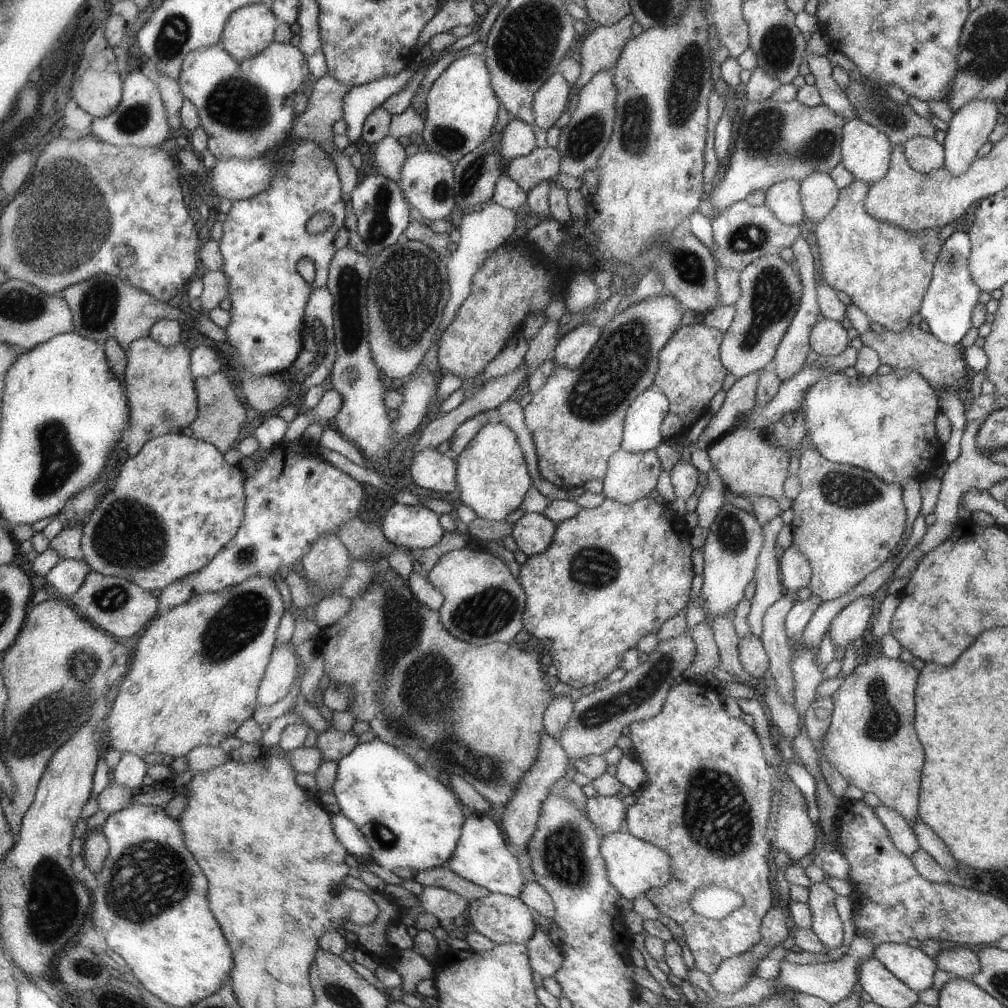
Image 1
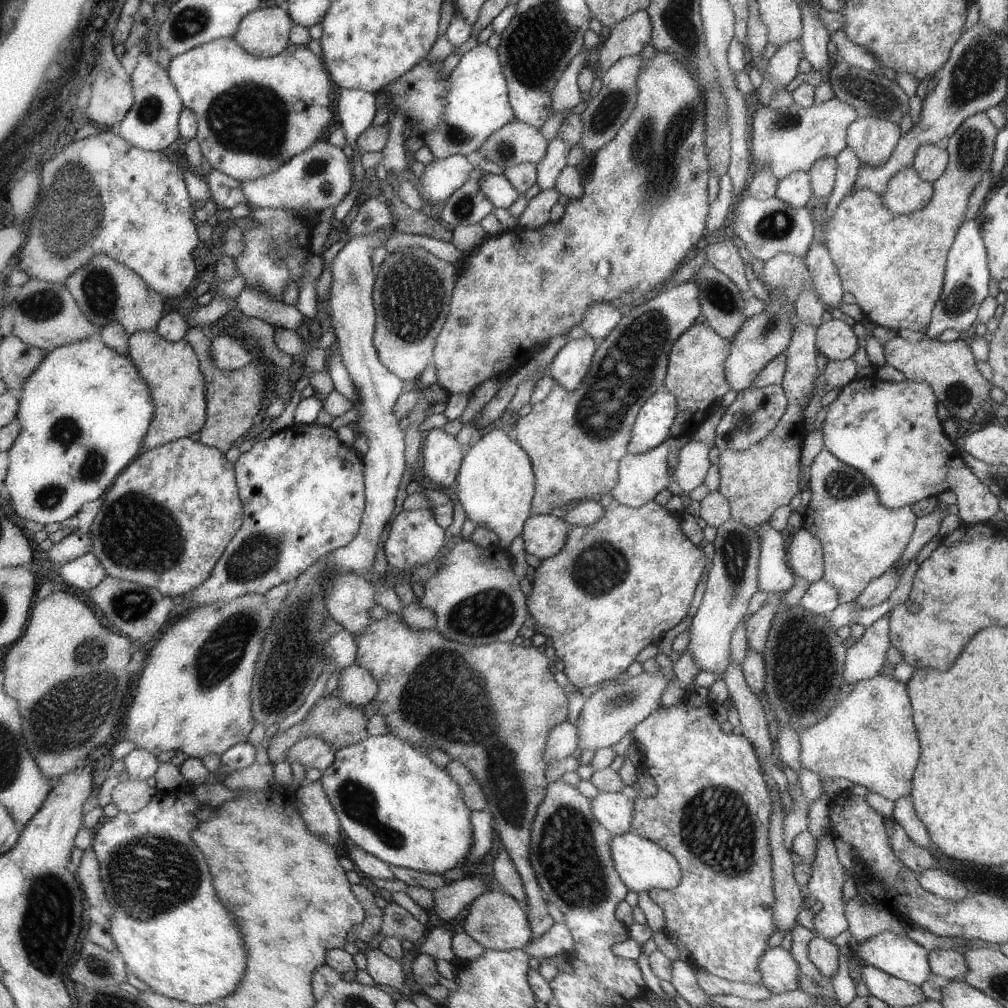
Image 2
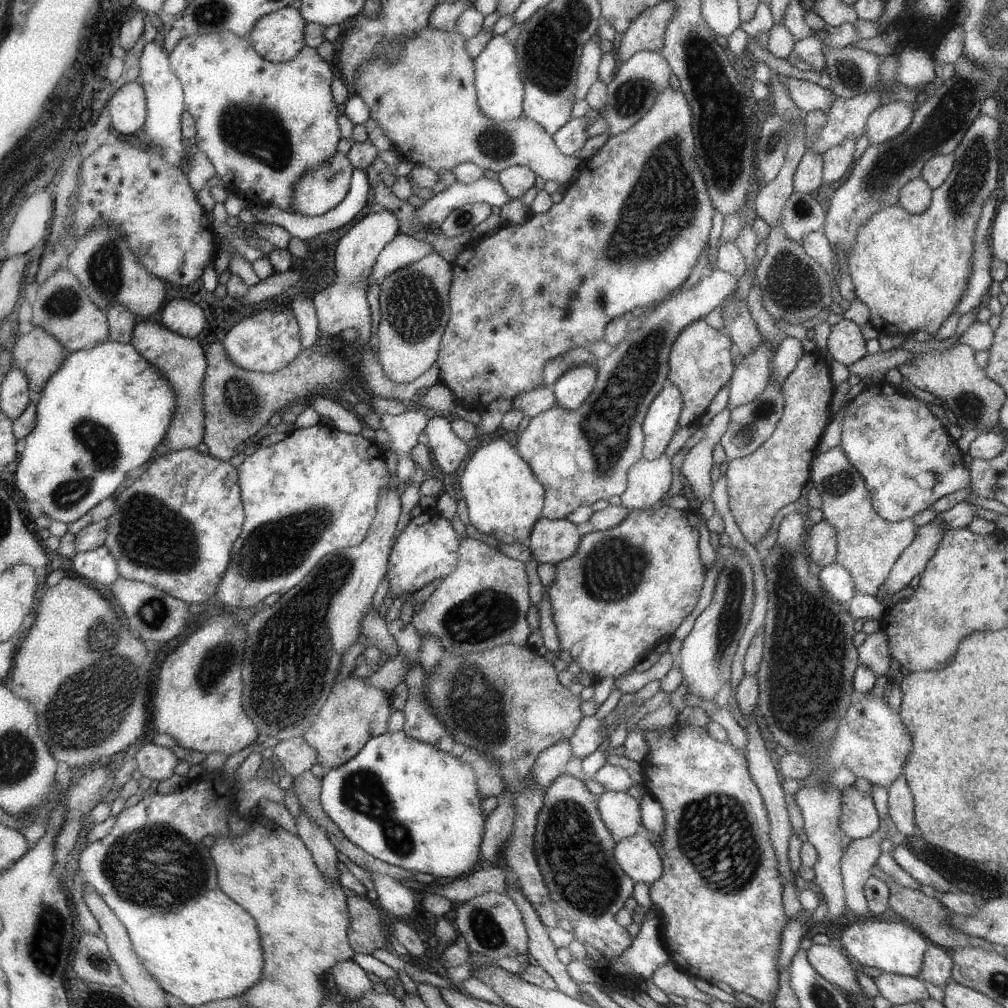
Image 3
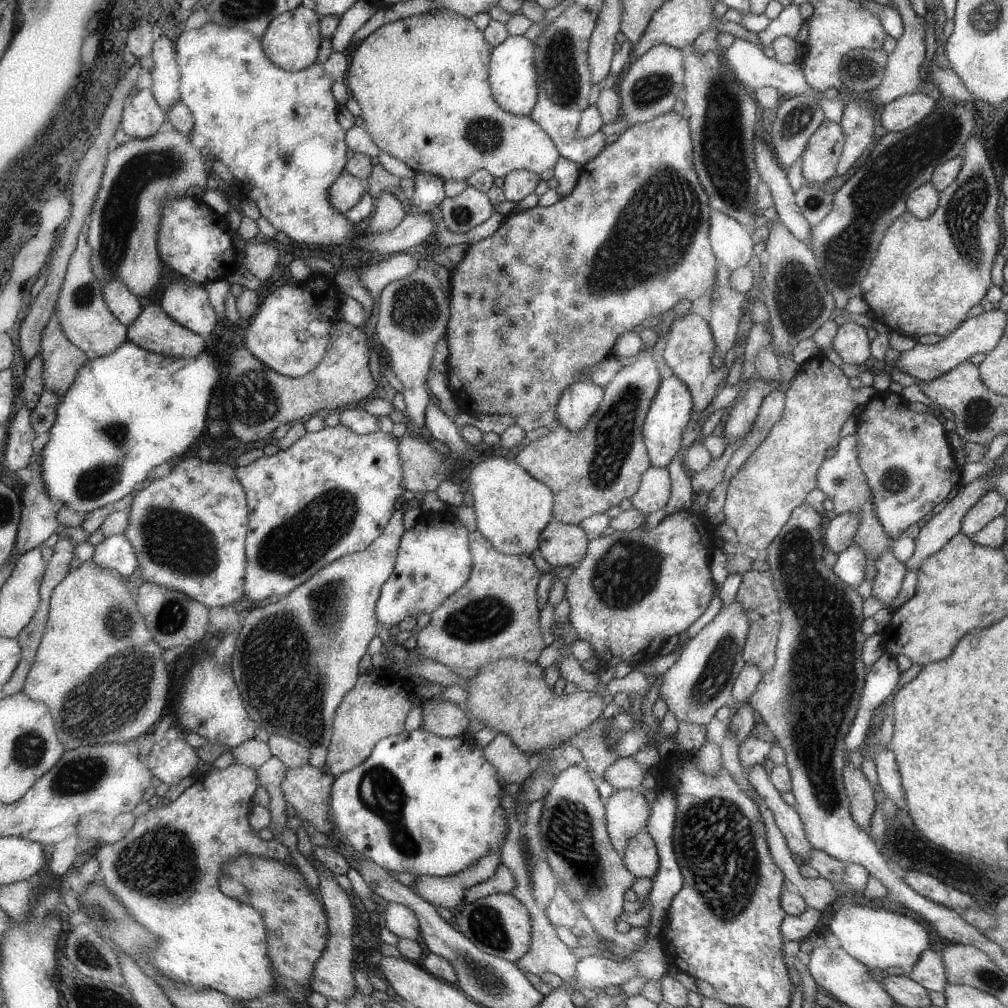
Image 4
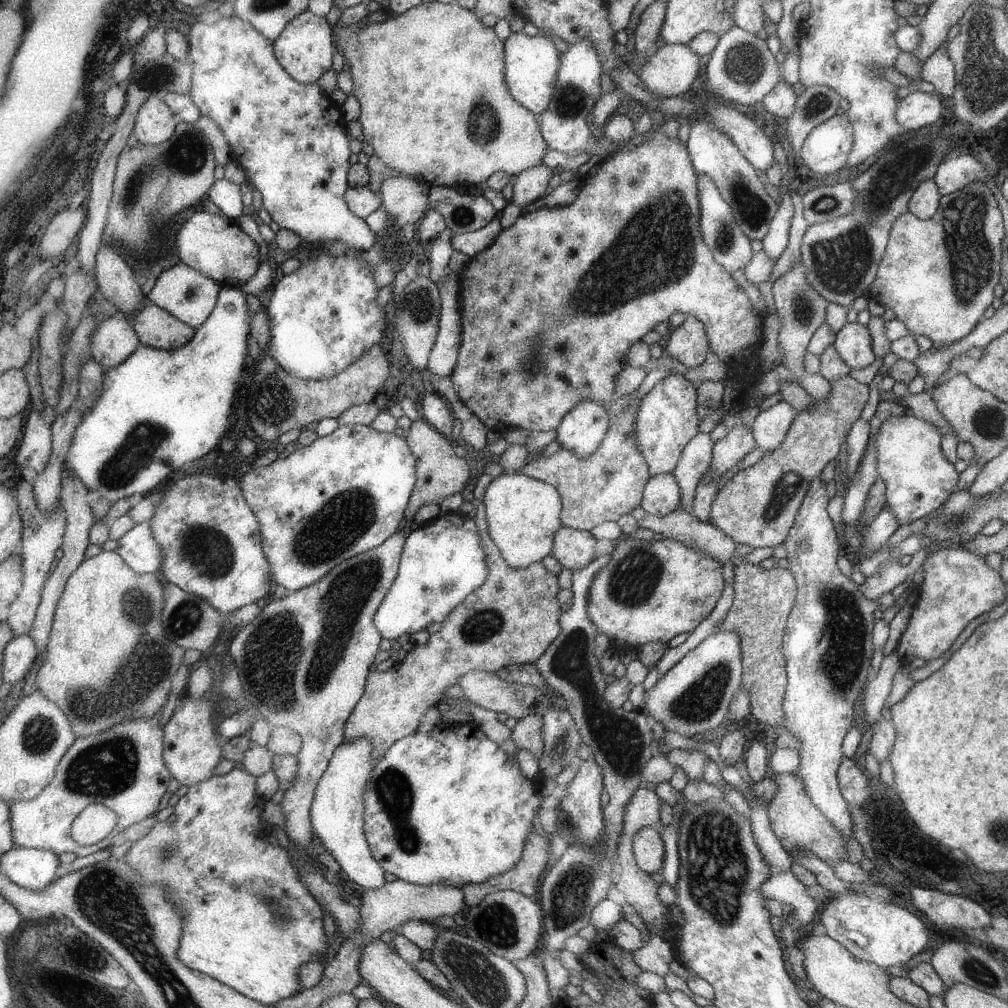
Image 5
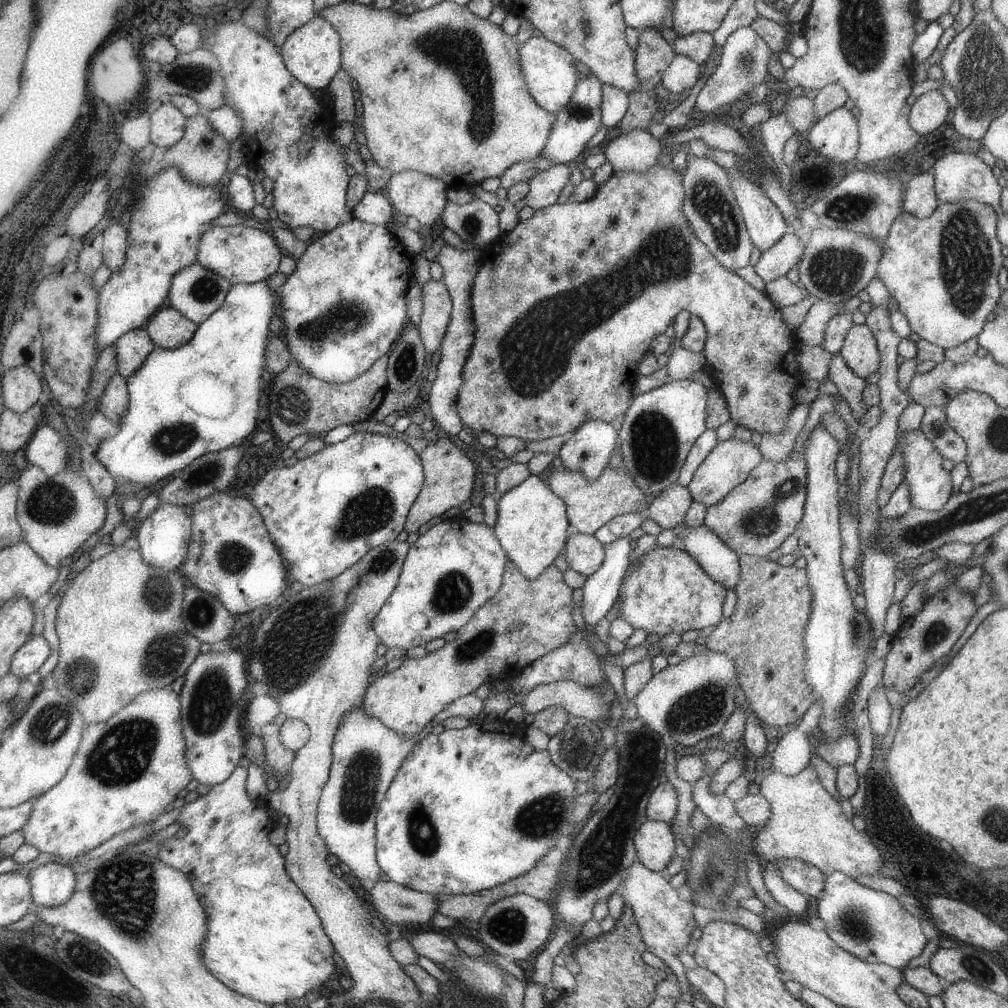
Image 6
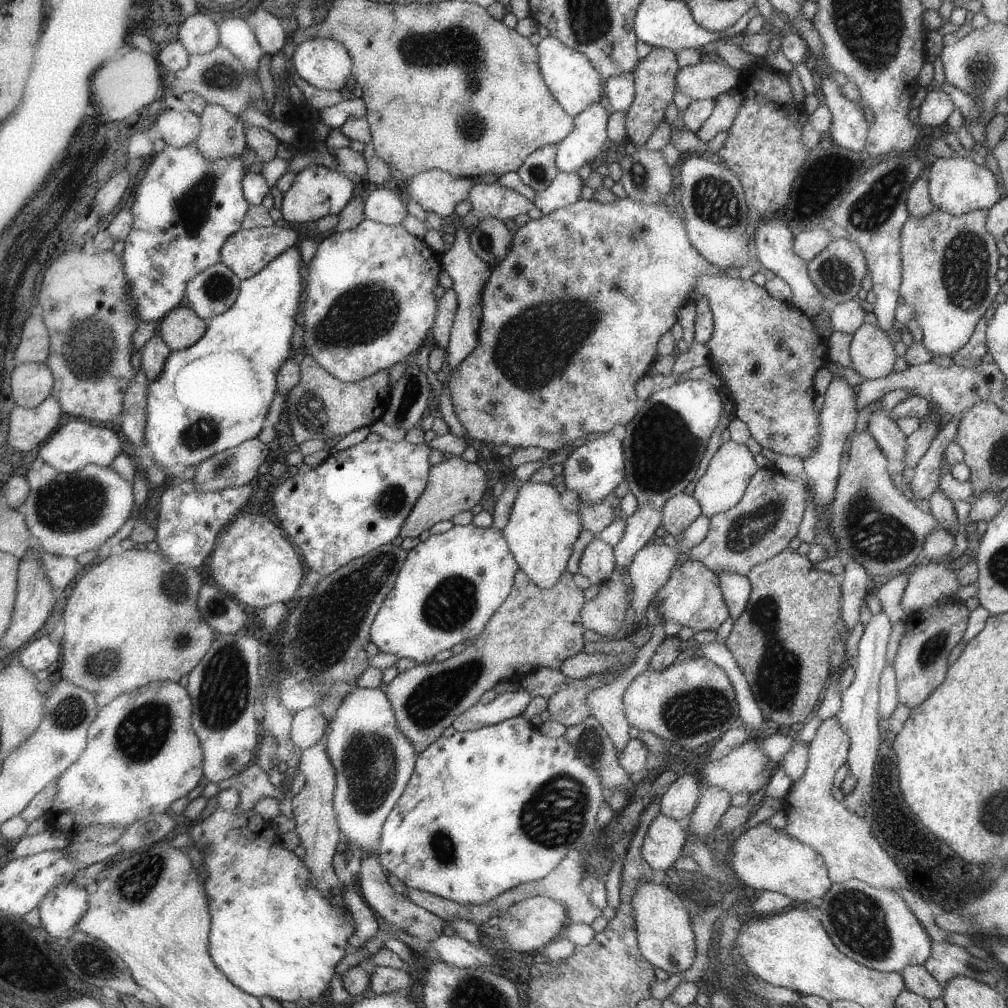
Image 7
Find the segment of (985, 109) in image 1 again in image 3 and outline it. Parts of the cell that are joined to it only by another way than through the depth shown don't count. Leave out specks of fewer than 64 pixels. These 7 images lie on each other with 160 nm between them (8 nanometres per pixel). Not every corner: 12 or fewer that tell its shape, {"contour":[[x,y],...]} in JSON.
{"contour":[[979,114],[930,206],[897,204],[845,253],[883,335],[934,335],[972,272],[997,190],[999,125]]}

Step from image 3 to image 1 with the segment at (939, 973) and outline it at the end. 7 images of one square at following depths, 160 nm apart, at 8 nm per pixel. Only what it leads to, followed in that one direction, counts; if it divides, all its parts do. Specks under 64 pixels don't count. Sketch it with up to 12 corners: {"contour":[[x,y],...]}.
{"contour":[[964,945],[940,950],[933,959],[964,979],[980,967],[975,950]]}

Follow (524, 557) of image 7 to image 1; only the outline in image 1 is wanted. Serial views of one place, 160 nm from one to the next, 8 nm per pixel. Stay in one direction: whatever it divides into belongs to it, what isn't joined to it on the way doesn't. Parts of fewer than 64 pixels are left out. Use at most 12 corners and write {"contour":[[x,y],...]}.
{"contour":[[485,423],[456,458],[459,500],[504,521],[527,488],[514,432]]}

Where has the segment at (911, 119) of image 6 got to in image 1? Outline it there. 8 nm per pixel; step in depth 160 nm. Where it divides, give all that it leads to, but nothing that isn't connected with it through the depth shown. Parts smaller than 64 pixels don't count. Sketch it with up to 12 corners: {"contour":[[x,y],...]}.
{"contour":[[851,118],[840,161],[871,186],[887,172],[893,146],[883,131]]}

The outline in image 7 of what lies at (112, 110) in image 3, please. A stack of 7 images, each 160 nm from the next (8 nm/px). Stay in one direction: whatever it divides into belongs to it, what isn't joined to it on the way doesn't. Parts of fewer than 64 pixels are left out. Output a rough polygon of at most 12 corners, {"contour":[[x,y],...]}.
{"contour":[[166,108],[156,120],[162,146],[186,147],[202,116]]}

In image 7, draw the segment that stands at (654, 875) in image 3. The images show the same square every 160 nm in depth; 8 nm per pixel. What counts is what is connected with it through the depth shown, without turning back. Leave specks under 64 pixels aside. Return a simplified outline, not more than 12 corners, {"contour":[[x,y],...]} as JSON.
{"contour":[[661,814],[641,853],[666,870],[682,854],[685,823]]}

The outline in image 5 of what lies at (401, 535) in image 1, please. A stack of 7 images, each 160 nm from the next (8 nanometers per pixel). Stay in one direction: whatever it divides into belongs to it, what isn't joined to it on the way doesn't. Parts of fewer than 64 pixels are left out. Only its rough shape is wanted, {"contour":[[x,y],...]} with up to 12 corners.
{"contour":[[471,518],[407,533],[374,618],[397,640],[443,622],[488,573]]}

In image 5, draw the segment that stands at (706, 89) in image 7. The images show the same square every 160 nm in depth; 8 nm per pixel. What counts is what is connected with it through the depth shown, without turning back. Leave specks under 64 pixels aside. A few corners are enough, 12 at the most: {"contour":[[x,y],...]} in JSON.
{"contour":[[667,43],[637,73],[646,89],[677,97],[697,77],[699,58]]}

